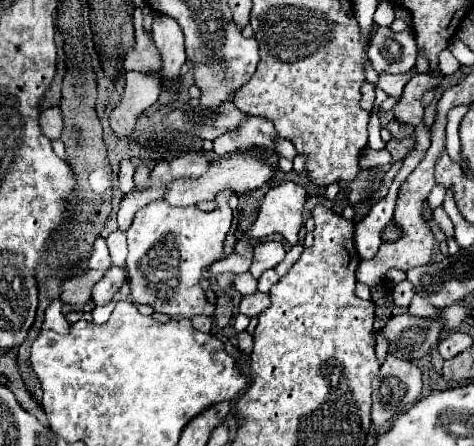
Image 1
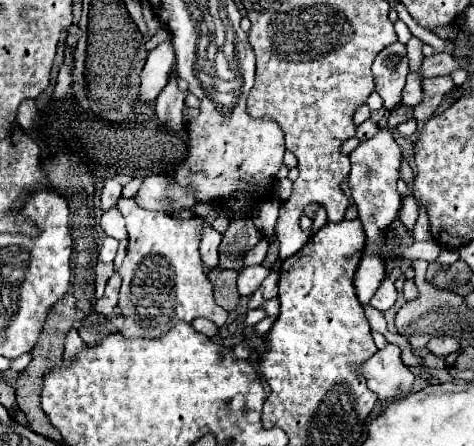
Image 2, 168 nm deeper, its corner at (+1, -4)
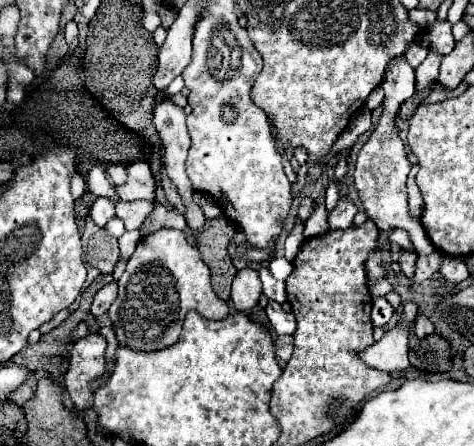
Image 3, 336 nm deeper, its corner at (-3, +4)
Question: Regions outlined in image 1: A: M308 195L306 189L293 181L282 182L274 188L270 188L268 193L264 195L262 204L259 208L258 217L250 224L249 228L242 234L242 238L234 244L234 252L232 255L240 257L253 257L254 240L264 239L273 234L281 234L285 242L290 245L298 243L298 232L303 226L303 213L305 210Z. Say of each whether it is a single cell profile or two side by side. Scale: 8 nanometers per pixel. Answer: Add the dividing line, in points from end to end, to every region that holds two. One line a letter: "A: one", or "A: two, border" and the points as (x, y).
A: one

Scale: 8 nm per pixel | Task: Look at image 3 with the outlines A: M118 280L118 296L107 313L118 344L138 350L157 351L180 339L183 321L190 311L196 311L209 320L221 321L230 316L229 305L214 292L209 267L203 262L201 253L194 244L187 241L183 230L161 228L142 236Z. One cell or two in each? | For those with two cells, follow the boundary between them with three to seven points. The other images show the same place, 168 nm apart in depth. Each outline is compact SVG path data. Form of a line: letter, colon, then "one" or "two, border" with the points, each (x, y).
A: one

